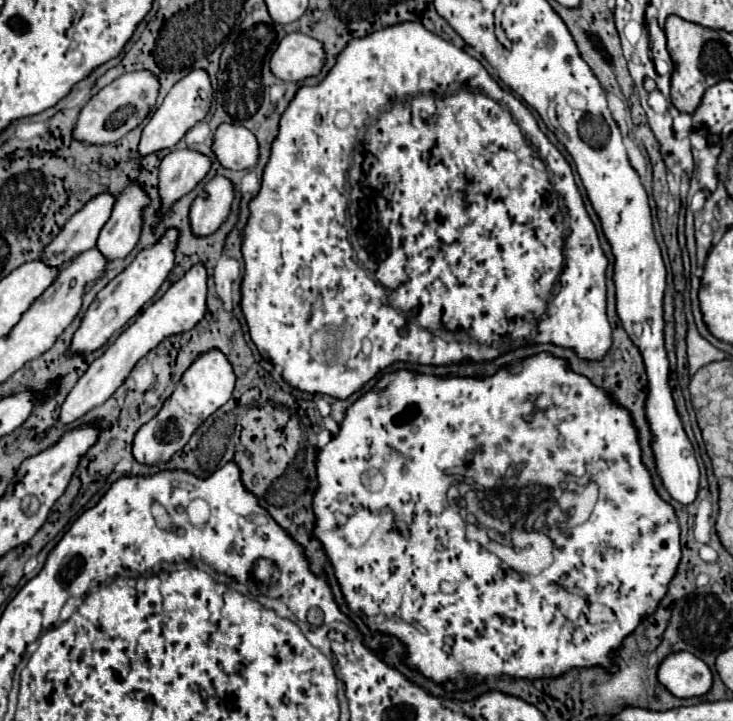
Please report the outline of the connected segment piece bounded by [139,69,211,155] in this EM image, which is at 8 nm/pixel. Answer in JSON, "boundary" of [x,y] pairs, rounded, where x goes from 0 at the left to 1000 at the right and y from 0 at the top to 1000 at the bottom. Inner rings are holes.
{"boundary":[[[266,96],[266,98],[255,101],[244,115],[236,118],[236,123],[228,129],[222,146],[203,165],[203,171],[198,173],[195,187],[192,187],[190,212],[201,215],[201,212],[220,209],[220,207],[233,207],[233,201],[241,201],[250,193],[250,187],[285,157],[285,148],[288,148],[285,101],[277,98],[277,96]]]}

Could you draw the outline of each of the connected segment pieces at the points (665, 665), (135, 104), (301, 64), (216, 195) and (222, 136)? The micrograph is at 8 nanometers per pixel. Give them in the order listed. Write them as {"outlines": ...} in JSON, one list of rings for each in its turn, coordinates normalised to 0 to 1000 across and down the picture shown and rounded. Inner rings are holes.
{"outlines":[[[[918,906],[899,925],[899,947],[921,967],[956,967],[973,953],[970,928],[943,906]]],[[[181,98],[168,101],[162,110],[157,110],[151,118],[141,121],[111,154],[105,176],[100,182],[100,190],[119,198],[154,198],[165,193],[171,184],[184,179],[206,154],[217,132],[217,107],[206,104],[206,98]]],[[[394,46],[370,79],[370,98],[386,112],[413,112],[435,104],[443,85],[441,60],[413,46]]],[[[293,243],[261,284],[261,312],[266,326],[288,326],[293,323],[312,301],[315,282],[321,276],[321,257],[304,245]]],[[[299,173],[293,182],[291,209],[310,234],[342,234],[353,223],[353,198],[332,173]]]]}

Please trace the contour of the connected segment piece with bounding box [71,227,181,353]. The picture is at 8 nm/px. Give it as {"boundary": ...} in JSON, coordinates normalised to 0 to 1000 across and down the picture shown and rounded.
{"boundary":[[[231,315],[211,340],[190,348],[187,356],[181,359],[181,365],[168,379],[162,379],[154,390],[149,390],[146,398],[141,398],[132,406],[130,417],[124,420],[124,426],[119,429],[119,434],[111,445],[111,454],[100,465],[100,476],[97,476],[100,490],[135,484],[157,459],[162,459],[171,448],[176,448],[192,431],[192,426],[217,404],[217,398],[222,395],[222,390],[228,387],[228,381],[233,379],[233,373],[239,368],[239,348],[241,348],[244,326],[247,326],[247,320],[241,315]]]}

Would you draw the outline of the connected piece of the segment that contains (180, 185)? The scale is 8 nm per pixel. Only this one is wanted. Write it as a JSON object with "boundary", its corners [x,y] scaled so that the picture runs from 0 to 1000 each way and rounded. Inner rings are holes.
{"boundary":[[[239,207],[233,209],[222,223],[220,223],[220,232],[217,232],[217,268],[220,268],[220,276],[222,276],[222,295],[241,279],[247,276],[252,268],[258,268],[274,248],[280,248],[280,243],[285,240],[288,234],[288,221],[266,207]]]}

